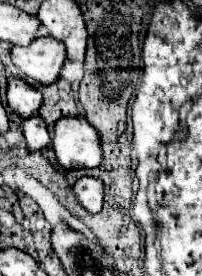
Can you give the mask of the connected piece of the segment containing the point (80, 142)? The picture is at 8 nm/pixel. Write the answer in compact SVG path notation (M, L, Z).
M62 118L54 124L52 148L60 166L96 168L102 162L100 134L84 118Z

